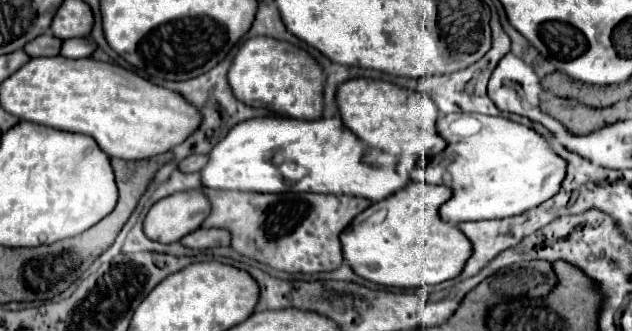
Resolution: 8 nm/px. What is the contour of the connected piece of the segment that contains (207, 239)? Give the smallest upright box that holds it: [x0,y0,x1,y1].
[180,229,230,249]

